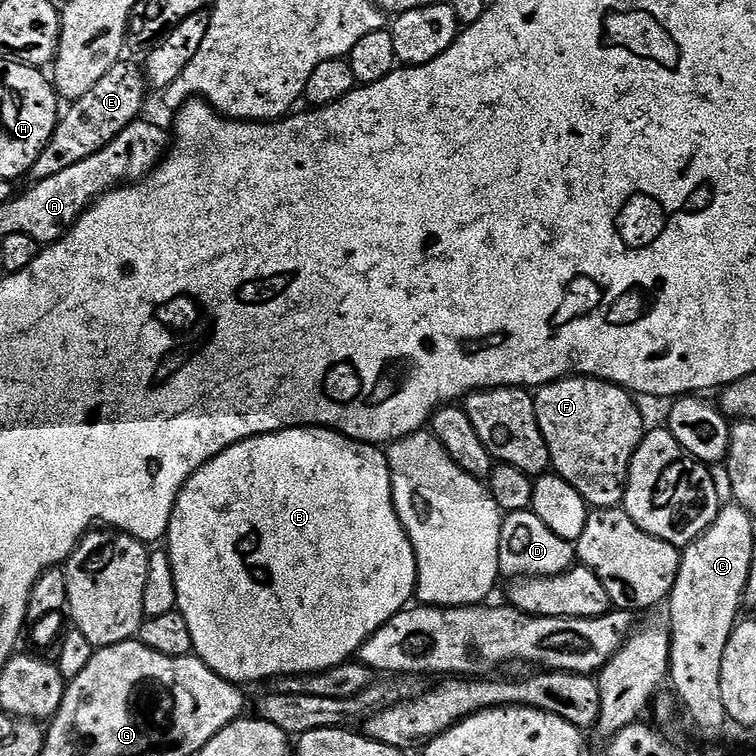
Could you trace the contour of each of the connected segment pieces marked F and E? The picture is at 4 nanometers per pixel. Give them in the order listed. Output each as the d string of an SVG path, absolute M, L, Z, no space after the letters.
M567 376L565 380L544 385L534 399L538 426L550 450L551 471L570 482L593 509L623 505L630 462L646 431L633 393L605 380Z
M121 58L98 82L94 82L91 90L86 90L82 98L71 101L63 109L62 115L56 122L56 129L48 145L38 154L38 162L34 162L30 176L33 181L54 178L54 174L66 170L66 166L74 166L74 162L82 162L90 158L90 154L98 154L98 150L105 148L126 126L141 119L144 99L150 93L150 85L146 79L143 67L131 64L128 58Z

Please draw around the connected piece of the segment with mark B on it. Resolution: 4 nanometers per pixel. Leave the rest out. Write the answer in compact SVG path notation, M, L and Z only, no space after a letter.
M311 426L307 428L287 428L281 432L252 436L249 440L243 440L234 446L230 446L226 450L222 450L222 454L218 454L210 462L206 462L206 466L202 466L198 469L186 482L186 486L183 490L180 491L180 499L177 500L174 510L172 511L172 517L170 518L170 526L168 527L166 537L166 551L170 558L170 566L174 570L176 607L186 618L186 626L190 626L193 653L202 662L206 662L206 666L210 666L210 670L214 670L214 674L226 678L232 684L241 686L256 684L259 680L269 680L269 682L272 682L281 676L309 676L311 672L325 672L339 664L349 663L349 661L359 653L360 647L365 644L382 625L386 622L390 622L390 618L394 618L399 612L404 611L405 608L413 603L416 594L416 555L412 549L410 538L406 534L406 530L402 526L402 522L396 513L394 498L392 497L392 471L388 468L387 455L375 444L363 444L357 440L351 440L348 436L344 436L340 432L332 431L331 428L314 428Z

